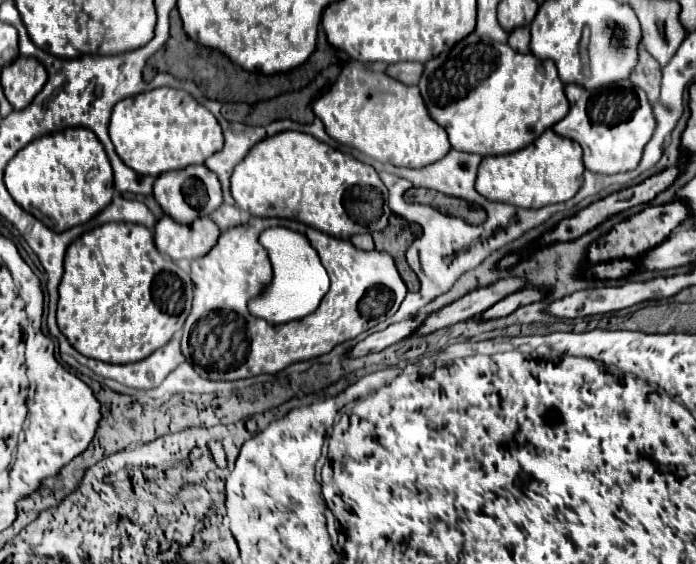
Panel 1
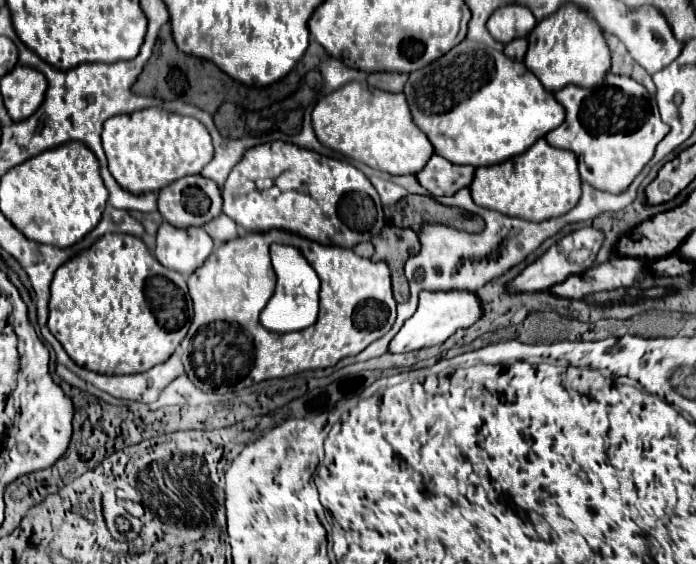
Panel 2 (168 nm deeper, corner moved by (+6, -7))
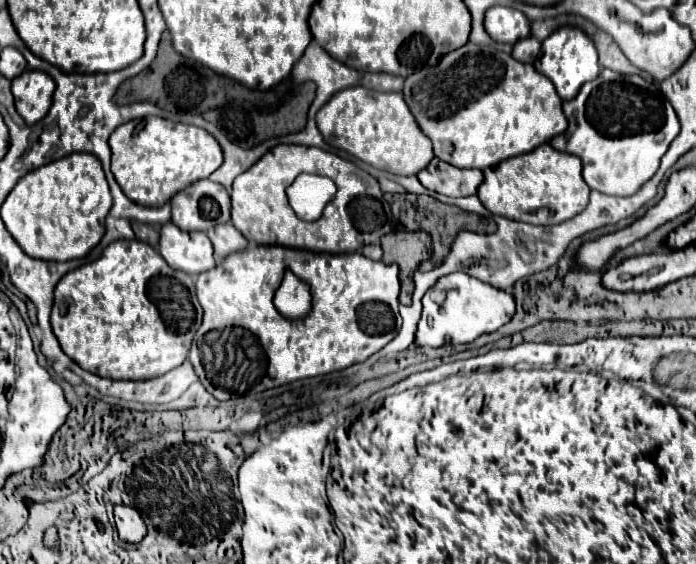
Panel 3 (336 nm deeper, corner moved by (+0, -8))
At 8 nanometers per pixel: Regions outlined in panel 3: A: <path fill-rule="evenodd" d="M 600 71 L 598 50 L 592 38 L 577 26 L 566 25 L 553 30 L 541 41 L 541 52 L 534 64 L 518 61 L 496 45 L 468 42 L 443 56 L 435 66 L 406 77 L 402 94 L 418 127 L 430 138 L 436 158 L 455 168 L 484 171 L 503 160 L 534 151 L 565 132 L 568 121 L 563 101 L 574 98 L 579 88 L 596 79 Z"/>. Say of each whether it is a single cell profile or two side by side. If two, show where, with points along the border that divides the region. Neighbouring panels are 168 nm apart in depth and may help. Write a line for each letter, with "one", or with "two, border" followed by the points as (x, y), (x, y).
A: two, border (534, 64), (547, 77), (554, 86), (554, 91), (563, 100)

